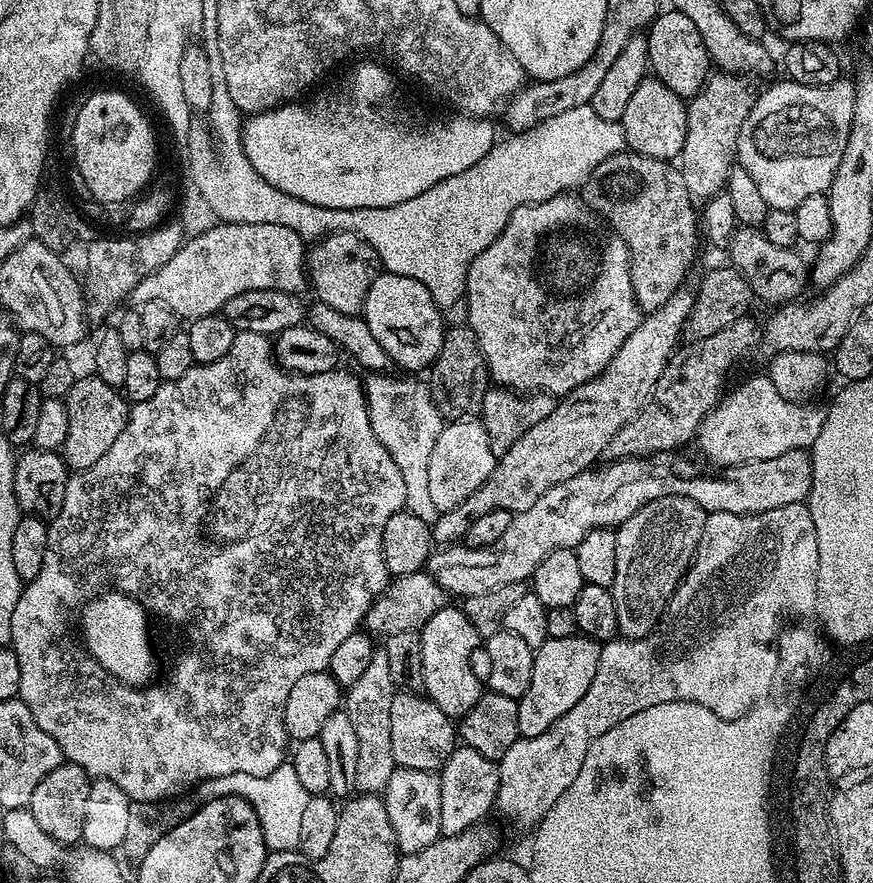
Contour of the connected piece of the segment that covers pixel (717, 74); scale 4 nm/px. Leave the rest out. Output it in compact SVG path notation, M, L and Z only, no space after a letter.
M716 70L708 75L698 94L687 101L686 142L682 142L678 167L693 201L703 202L725 191L728 175L737 159L740 131L752 109L754 91L748 83L737 73Z

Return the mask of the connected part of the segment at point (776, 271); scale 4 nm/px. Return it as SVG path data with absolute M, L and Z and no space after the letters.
M737 227L736 232L730 238L726 249L727 263L736 268L738 274L749 283L753 297L757 301L769 300L772 306L779 306L795 301L796 296L810 280L810 268L802 257L792 248L774 246L764 237L763 231L755 228Z

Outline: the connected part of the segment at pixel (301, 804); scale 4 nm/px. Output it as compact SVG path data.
M285 762L274 770L274 774L255 776L254 774L226 774L215 776L213 780L205 780L199 785L200 800L207 802L217 800L223 796L237 796L250 806L258 814L258 822L262 826L264 845L269 852L295 852L299 849L301 837L301 819L305 813L306 804L309 800L308 791L302 786L298 774L294 774L294 766Z

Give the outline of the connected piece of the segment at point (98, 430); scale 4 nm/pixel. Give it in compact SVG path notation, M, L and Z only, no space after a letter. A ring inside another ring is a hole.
M95 374L81 375L74 386L70 386L63 401L68 415L66 442L62 449L64 463L72 470L94 466L94 462L98 462L98 458L110 450L110 445L118 438L118 434L122 434L128 421L129 401Z

